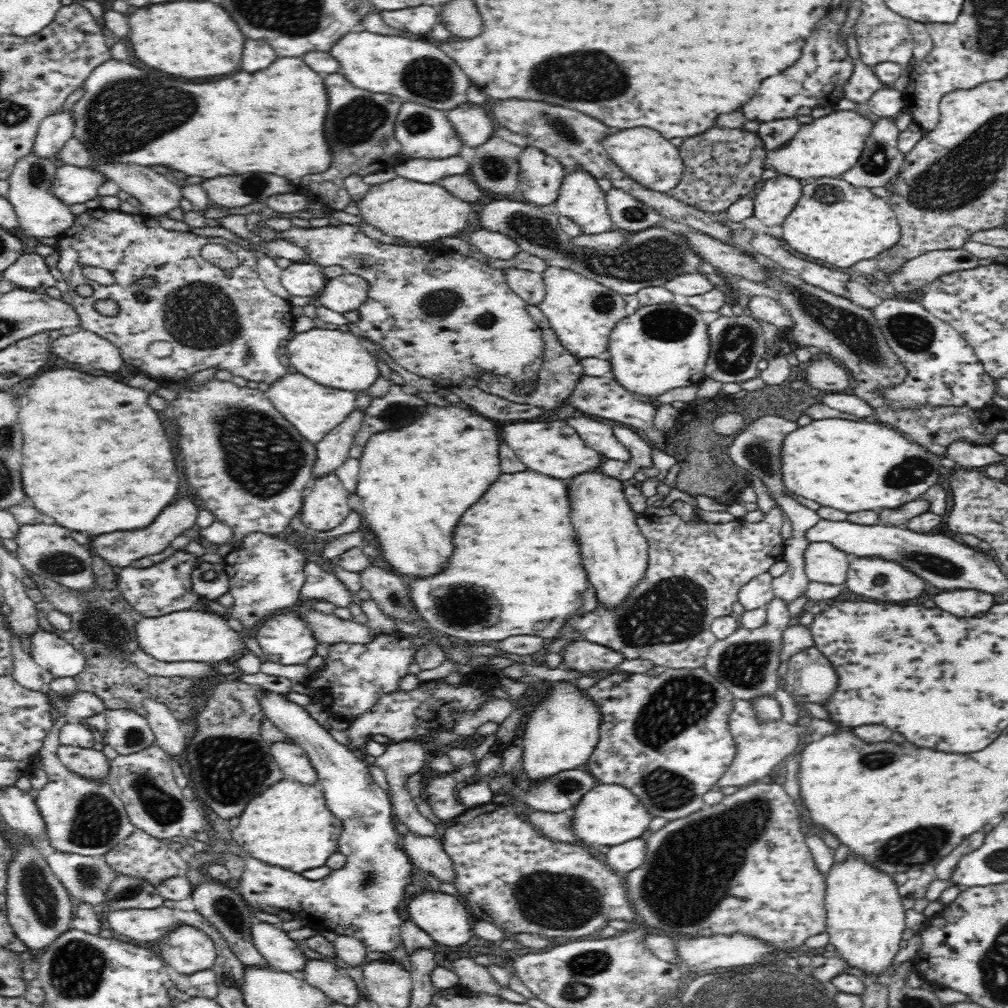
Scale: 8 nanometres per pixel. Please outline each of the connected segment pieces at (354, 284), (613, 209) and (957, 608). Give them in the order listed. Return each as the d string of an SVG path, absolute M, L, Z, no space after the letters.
M347 272L328 280L315 297L315 303L342 314L360 306L367 299L370 287L366 279Z
M614 187L604 193L604 200L612 222L618 230L632 234L642 232L659 224L662 219L652 208Z
M956 589L934 596L934 604L954 616L968 618L970 612L988 612L996 600L991 592L976 589Z

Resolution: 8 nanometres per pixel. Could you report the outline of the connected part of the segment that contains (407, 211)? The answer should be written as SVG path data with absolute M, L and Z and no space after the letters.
M400 176L386 184L372 186L357 206L366 223L382 230L386 236L410 241L430 242L436 238L458 236L470 222L468 202L452 196L438 184L416 184Z

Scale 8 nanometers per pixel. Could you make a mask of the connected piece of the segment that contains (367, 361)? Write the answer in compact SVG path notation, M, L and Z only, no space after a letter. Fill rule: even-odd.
M314 328L289 341L286 348L292 368L321 386L357 394L369 390L380 378L377 360L364 349L362 340L349 332Z

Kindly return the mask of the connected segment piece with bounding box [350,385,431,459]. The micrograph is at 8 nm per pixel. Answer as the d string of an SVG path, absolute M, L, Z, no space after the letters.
M392 385L386 396L372 400L364 411L358 434L353 438L350 457L360 459L366 443L375 434L394 432L426 416L429 404L416 395L406 394L401 386Z

